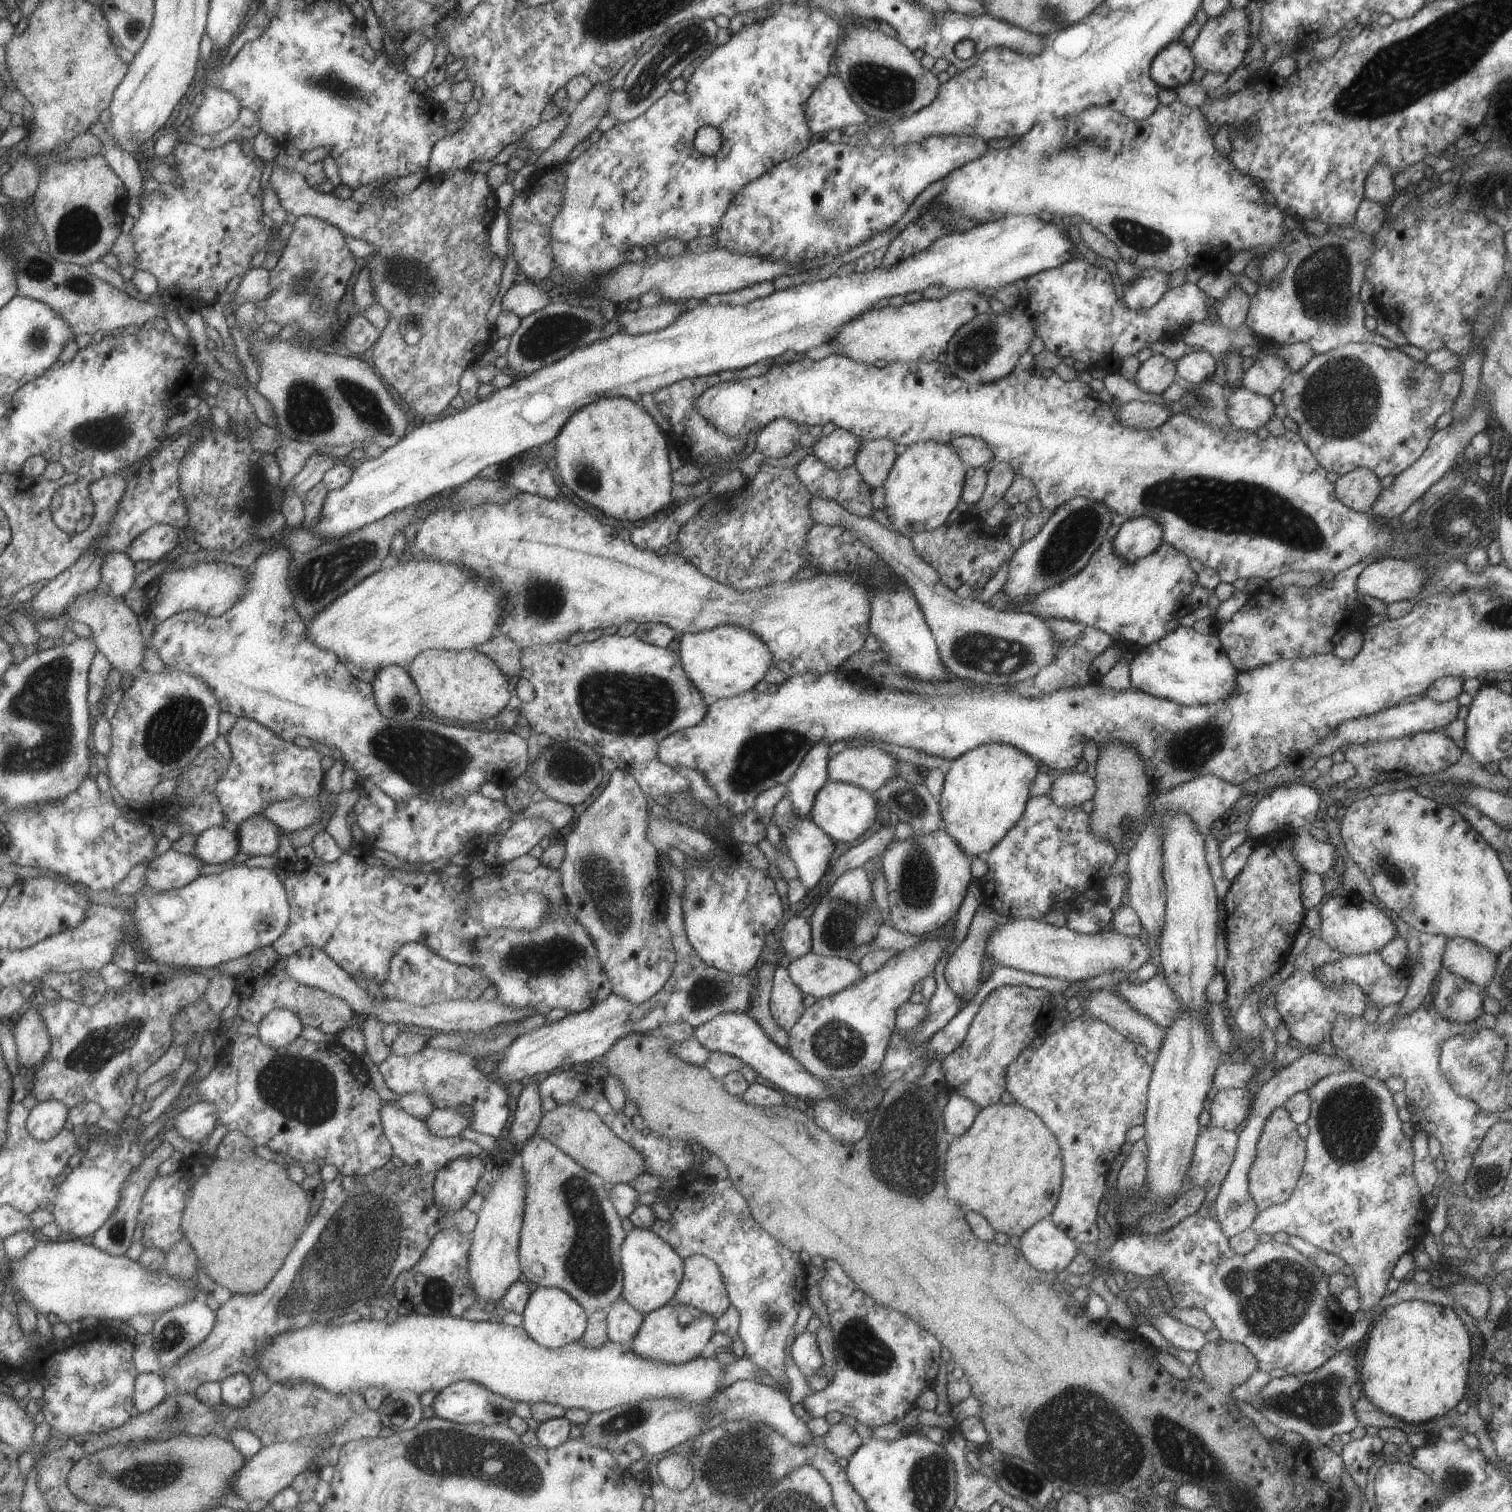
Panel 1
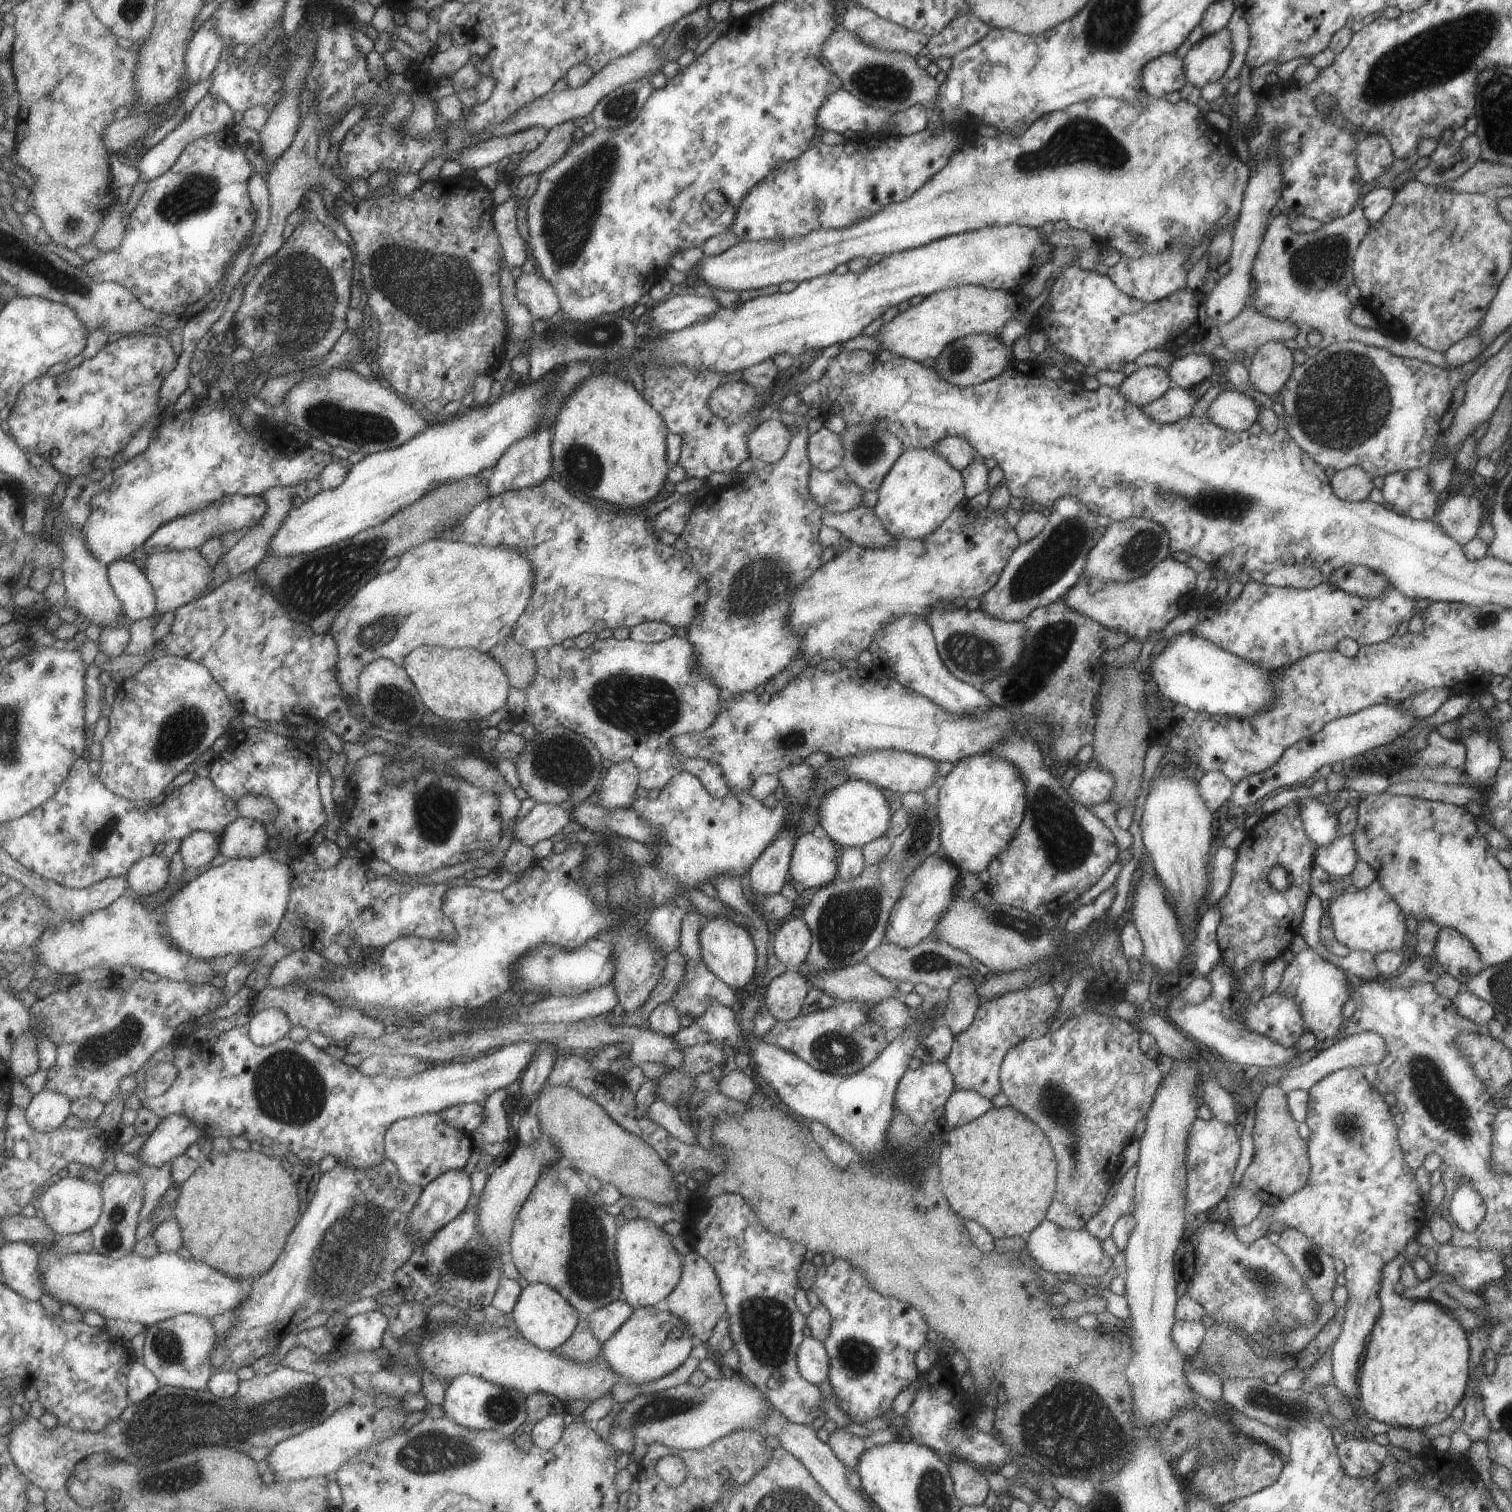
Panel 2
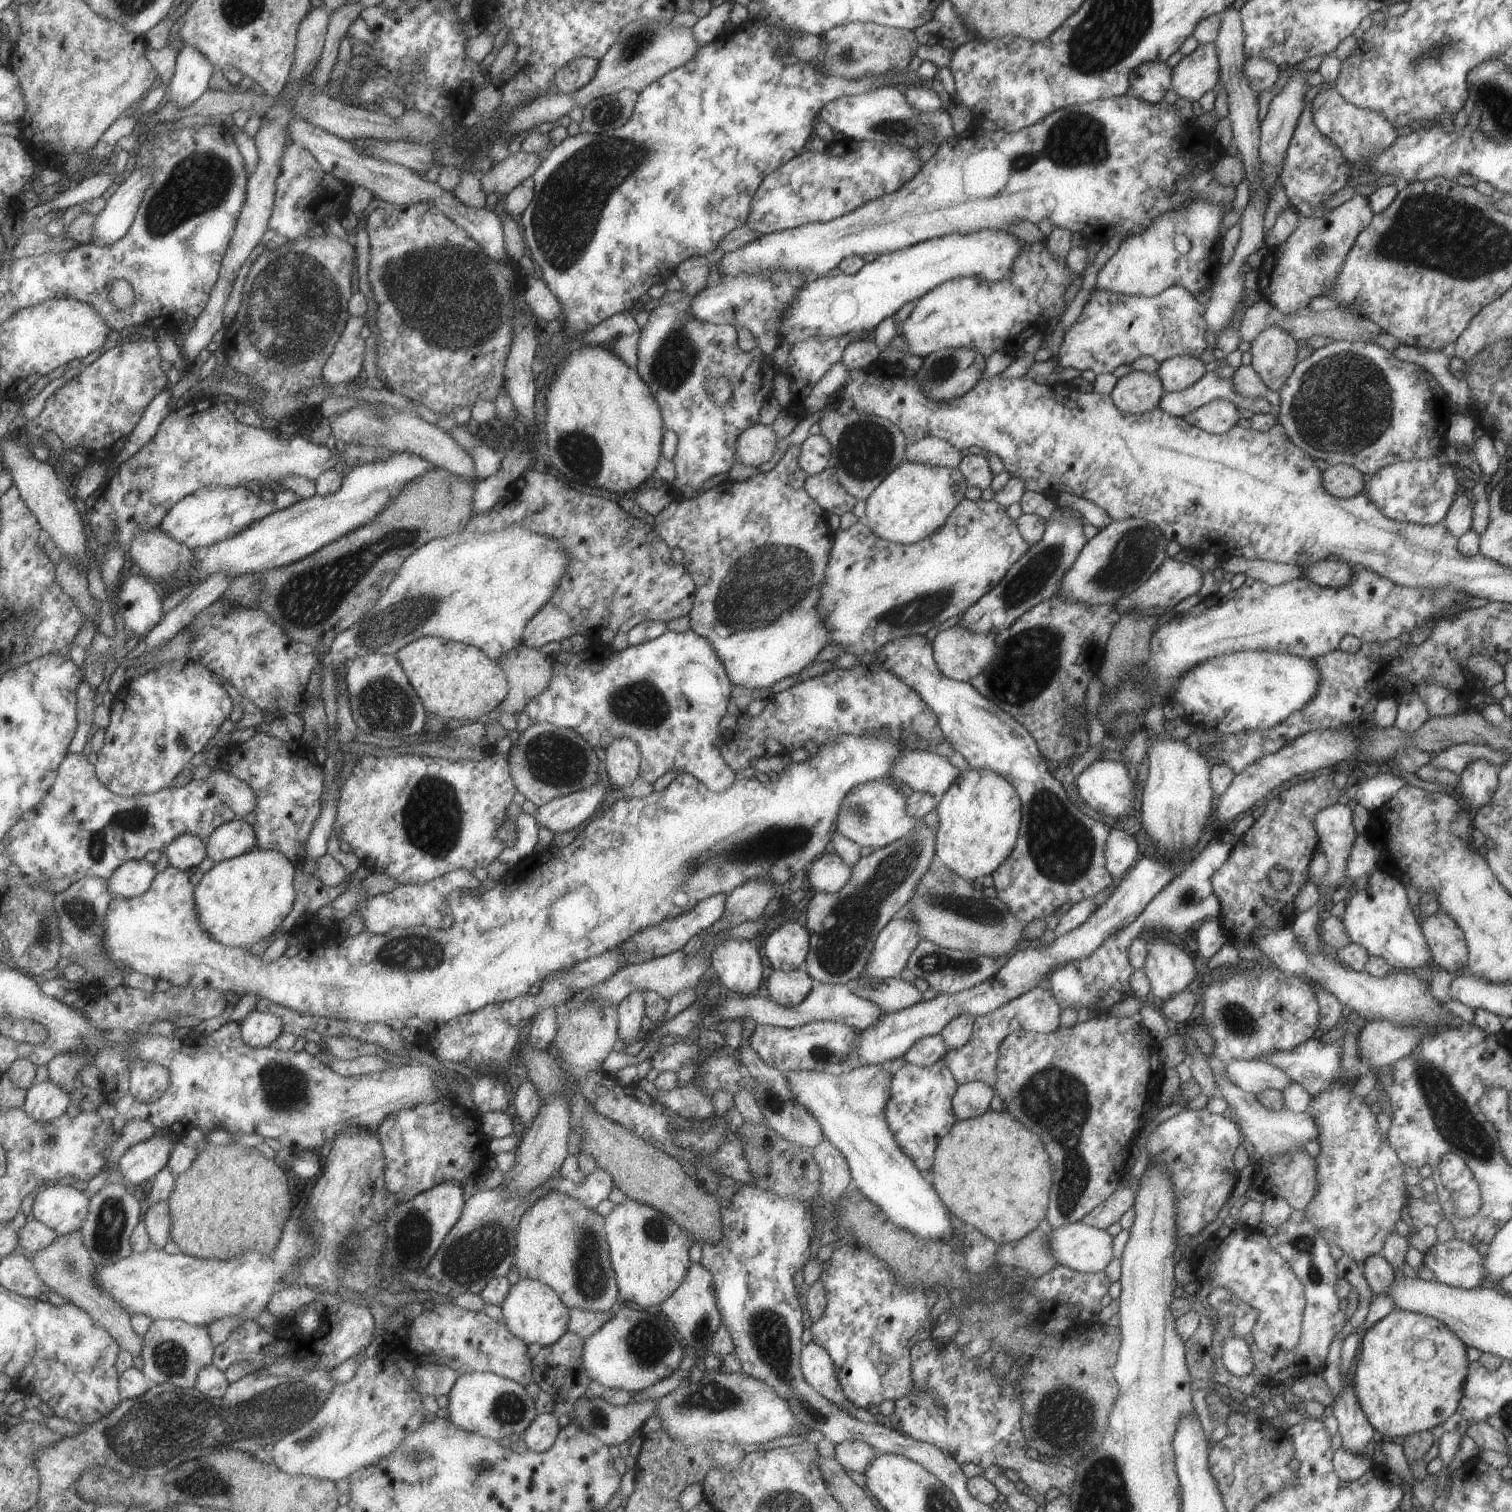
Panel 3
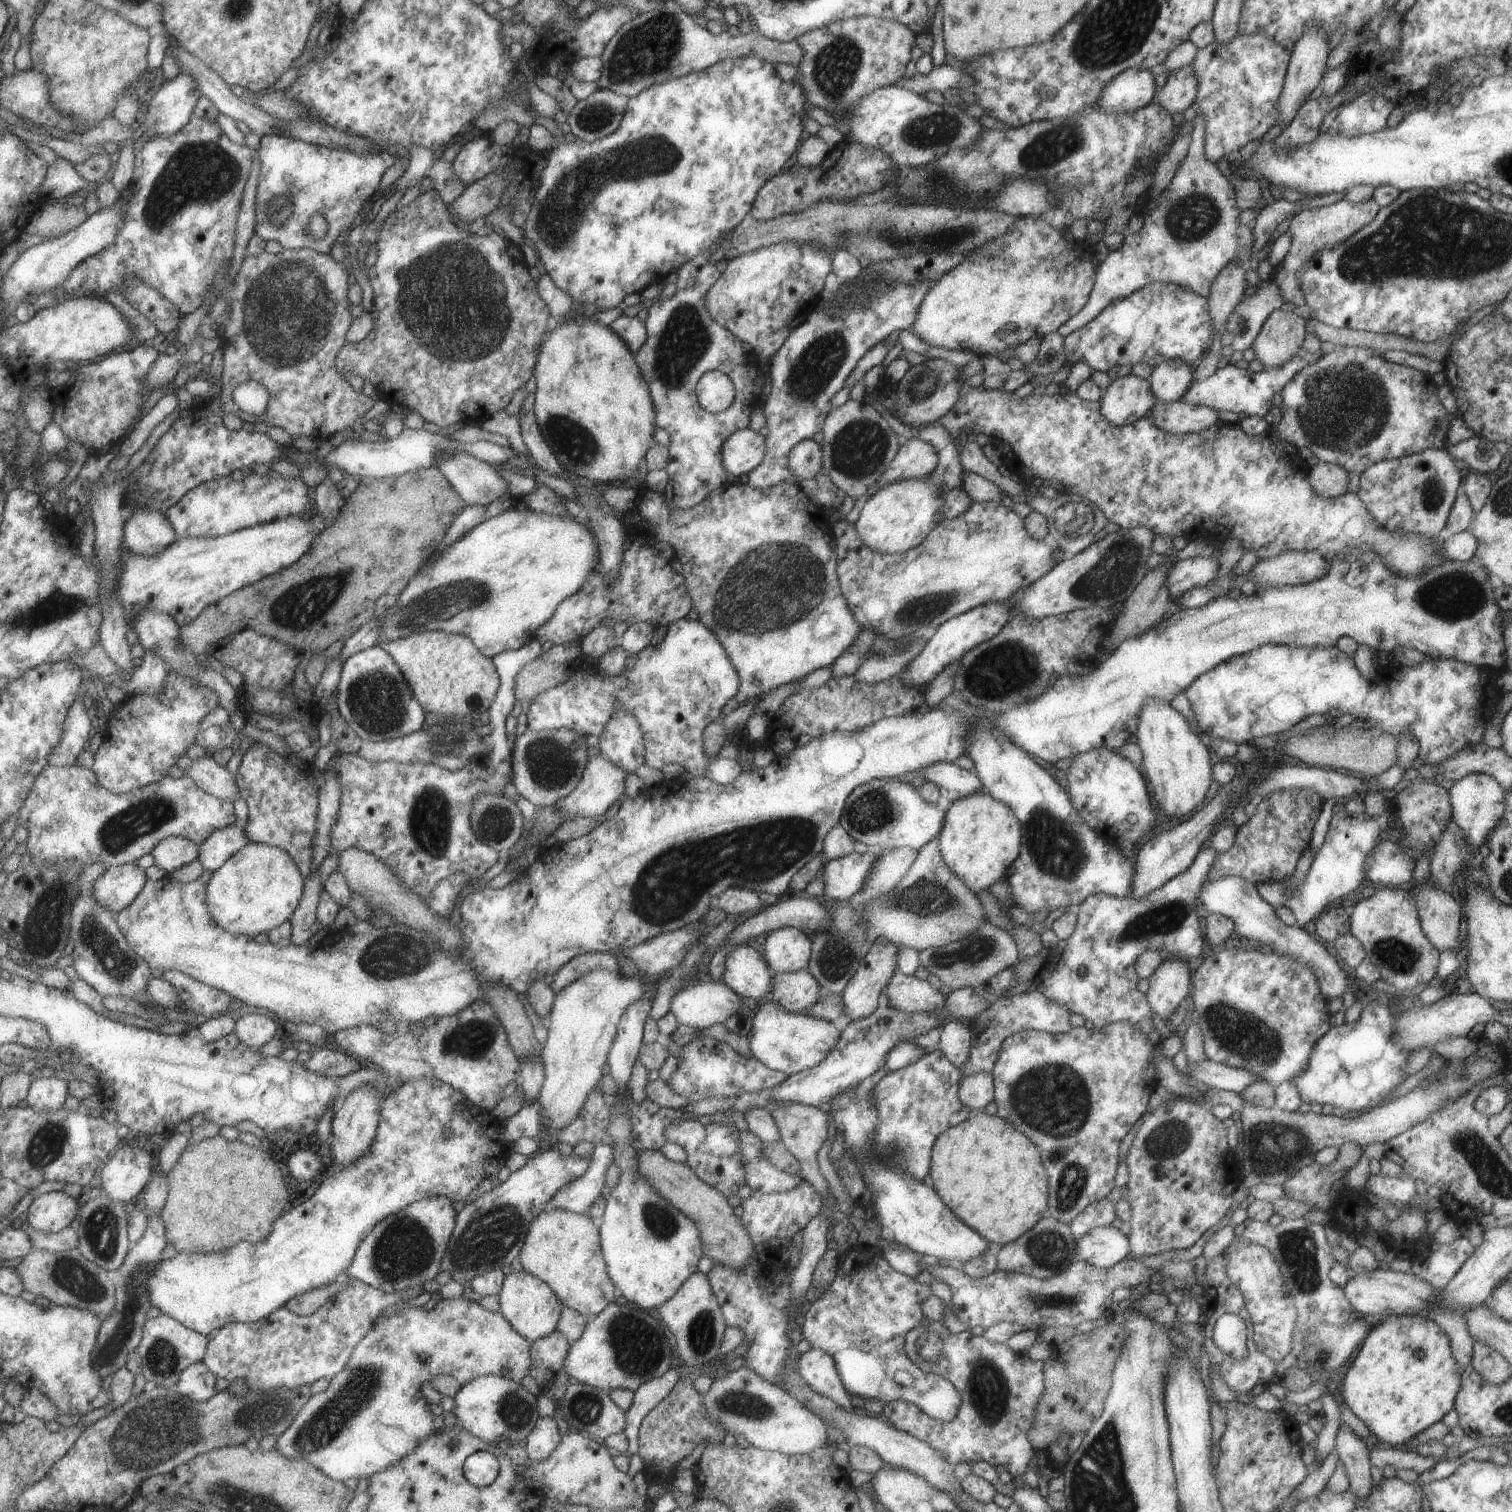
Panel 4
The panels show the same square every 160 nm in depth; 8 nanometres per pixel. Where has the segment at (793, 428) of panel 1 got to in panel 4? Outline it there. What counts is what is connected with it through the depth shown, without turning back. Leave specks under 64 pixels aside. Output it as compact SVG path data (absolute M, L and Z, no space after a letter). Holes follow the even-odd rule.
M748 427L731 433L721 445L722 465L728 474L747 474L761 464L765 454L764 436Z

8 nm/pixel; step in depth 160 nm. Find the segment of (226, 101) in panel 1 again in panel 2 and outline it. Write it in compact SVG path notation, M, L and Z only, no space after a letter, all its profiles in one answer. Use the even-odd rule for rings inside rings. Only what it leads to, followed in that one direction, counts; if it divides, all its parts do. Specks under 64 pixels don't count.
M208 92L175 130L168 133L153 148L148 149L138 166L141 171L141 181L149 183L171 170L177 159L183 154L184 148L187 148L195 139L206 137L227 127L234 127L236 122L233 114L235 114L235 111L229 103L226 103L223 98L215 93Z

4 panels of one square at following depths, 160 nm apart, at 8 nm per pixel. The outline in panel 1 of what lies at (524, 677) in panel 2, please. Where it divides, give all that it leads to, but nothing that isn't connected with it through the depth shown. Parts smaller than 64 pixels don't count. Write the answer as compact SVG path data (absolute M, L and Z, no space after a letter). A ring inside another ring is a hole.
M497 632L493 638L487 639L473 650L491 657L507 678L514 677L515 673L520 671L520 648L503 633Z

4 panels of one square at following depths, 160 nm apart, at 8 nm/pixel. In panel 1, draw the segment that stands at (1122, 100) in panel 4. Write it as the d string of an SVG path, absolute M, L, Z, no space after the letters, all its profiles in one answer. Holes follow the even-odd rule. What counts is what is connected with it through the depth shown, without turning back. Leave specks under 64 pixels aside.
M1175 39L1153 57L1150 77L1159 88L1176 90L1190 80L1194 66L1190 48L1181 39Z

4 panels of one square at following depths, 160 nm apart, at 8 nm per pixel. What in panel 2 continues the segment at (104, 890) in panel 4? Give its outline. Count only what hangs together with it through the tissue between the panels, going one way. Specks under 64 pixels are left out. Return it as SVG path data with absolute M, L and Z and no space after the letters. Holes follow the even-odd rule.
M164 855L142 858L128 874L131 893L148 896L161 892L172 880L171 861Z

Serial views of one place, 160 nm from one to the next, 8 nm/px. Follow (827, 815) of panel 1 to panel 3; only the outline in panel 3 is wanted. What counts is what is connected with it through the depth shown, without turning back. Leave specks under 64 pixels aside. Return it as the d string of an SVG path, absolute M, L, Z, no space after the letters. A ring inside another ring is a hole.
M875 780L856 784L841 799L836 816L836 833L855 841L860 847L884 847L906 835L916 825L917 821L905 812L904 800L903 794L893 787L891 781Z

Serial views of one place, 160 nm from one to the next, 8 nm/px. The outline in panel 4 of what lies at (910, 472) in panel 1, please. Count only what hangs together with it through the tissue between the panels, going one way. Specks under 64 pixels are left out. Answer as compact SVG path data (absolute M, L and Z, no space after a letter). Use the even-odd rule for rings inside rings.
M882 364L873 366L864 374L864 400L873 405L877 413L885 419L893 433L902 435L906 439L918 438L931 446L938 454L938 463L926 476L891 481L879 487L871 496L865 498L860 506L858 519L854 528L861 542L872 551L881 554L897 554L916 547L931 532L932 528L942 519L940 508L944 503L944 496L950 489L957 489L963 476L963 467L957 458L957 450L948 432L939 425L929 424L921 429L902 424L894 418L874 397L868 396L876 383L884 376L885 367Z

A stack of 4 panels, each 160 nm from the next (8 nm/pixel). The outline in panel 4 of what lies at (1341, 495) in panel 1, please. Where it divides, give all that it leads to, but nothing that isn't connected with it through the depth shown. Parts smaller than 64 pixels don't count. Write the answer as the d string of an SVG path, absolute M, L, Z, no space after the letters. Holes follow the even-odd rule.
M1318 461L1308 468L1307 480L1312 489L1325 498L1335 498L1347 493L1349 472L1338 464Z

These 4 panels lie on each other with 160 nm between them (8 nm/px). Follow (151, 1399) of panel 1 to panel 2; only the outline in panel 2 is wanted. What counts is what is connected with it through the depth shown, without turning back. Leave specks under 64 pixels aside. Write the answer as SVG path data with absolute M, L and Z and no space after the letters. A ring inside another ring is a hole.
M143 1361L134 1362L129 1375L130 1404L137 1406L157 1394L162 1382L147 1368Z

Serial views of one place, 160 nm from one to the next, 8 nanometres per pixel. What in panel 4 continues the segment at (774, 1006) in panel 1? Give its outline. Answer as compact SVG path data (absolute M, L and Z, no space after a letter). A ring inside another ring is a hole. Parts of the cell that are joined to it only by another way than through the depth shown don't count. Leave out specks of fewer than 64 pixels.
M807 970L792 973L774 973L772 976L771 1001L788 1013L802 1013L818 999L819 986Z

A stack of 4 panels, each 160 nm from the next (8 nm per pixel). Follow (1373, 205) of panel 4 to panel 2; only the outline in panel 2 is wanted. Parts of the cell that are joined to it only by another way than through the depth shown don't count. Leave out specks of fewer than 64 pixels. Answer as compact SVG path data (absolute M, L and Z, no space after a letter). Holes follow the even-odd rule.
M1361 207L1351 209L1345 216L1323 223L1321 228L1310 233L1303 233L1300 229L1290 224L1287 214L1280 212L1279 215L1269 222L1264 232L1263 240L1257 249L1252 262L1251 276L1257 282L1257 288L1249 292L1248 305L1253 307L1260 315L1273 320L1289 321L1296 326L1294 336L1297 346L1308 357L1312 357L1322 348L1337 341L1359 341L1366 345L1381 347L1398 357L1417 359L1438 367L1447 367L1442 353L1438 353L1409 338L1395 338L1385 334L1382 329L1364 329L1354 325L1350 319L1351 309L1354 307L1347 298L1346 290L1353 285L1352 262L1361 239L1367 234L1369 222L1365 218ZM1317 330L1321 335L1321 341L1314 347L1310 347L1305 339L1308 332Z

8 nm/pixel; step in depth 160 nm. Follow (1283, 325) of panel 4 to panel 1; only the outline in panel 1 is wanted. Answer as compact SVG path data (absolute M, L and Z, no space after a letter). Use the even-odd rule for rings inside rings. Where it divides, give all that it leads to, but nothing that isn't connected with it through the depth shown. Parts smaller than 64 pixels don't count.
M1259 355L1254 364L1244 370L1242 387L1252 393L1270 397L1281 386L1281 380L1291 373L1288 364L1279 357Z

